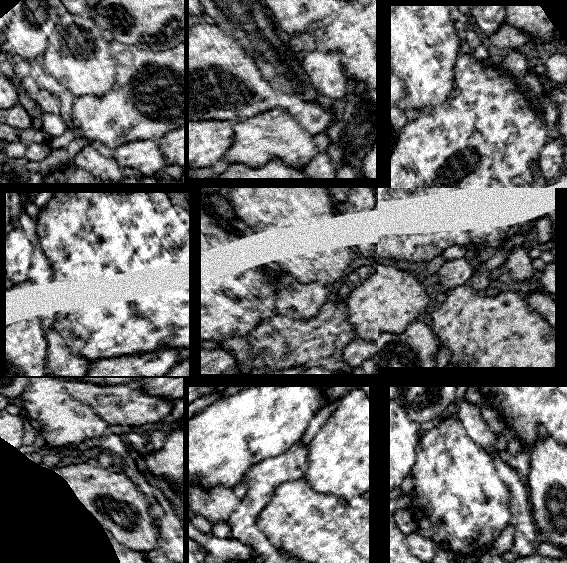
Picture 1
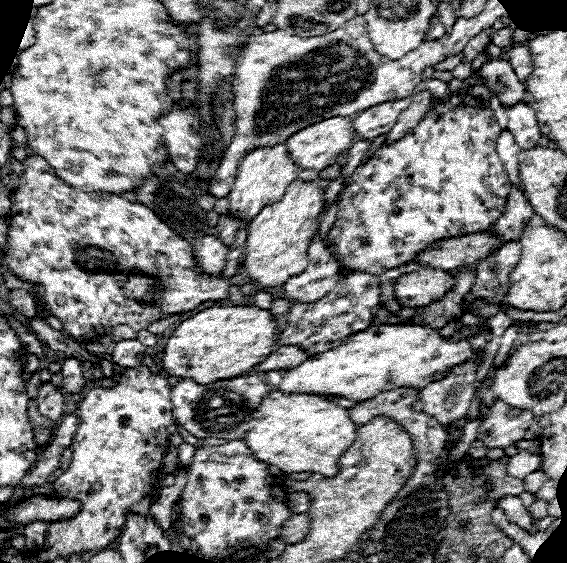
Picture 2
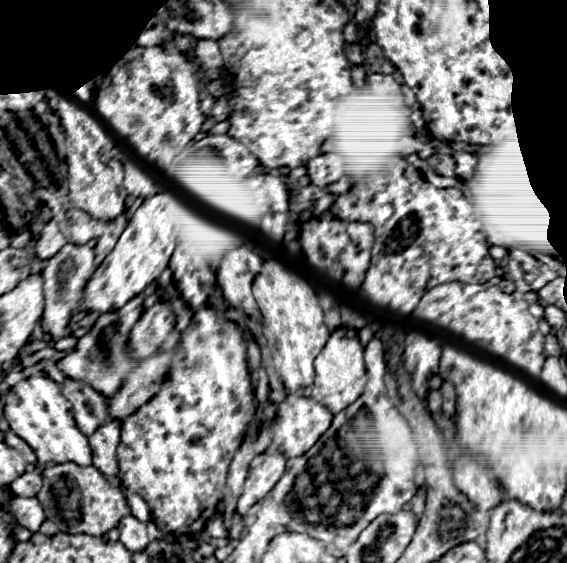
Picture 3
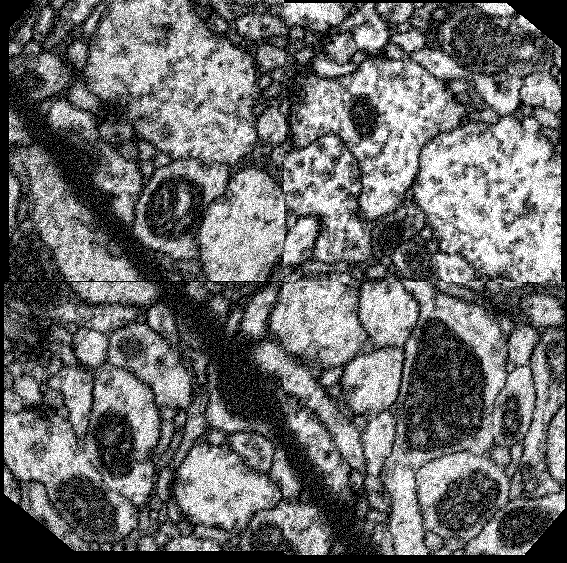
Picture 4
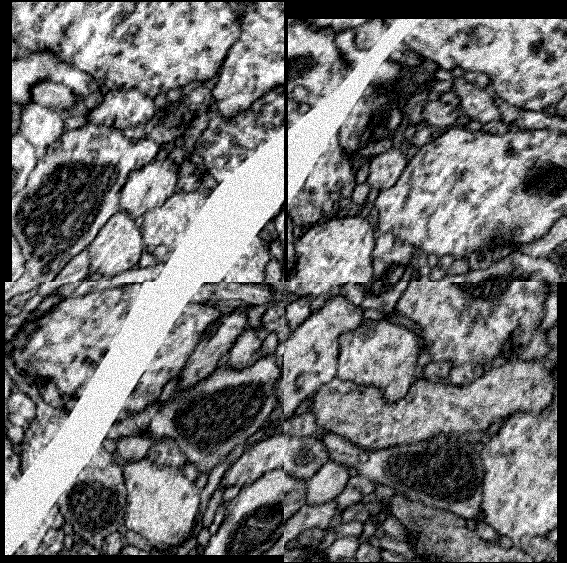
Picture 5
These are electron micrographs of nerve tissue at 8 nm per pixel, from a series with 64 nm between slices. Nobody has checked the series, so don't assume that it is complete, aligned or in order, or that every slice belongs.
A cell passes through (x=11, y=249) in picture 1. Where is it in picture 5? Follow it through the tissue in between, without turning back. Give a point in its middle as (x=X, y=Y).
(x=21, y=409)

